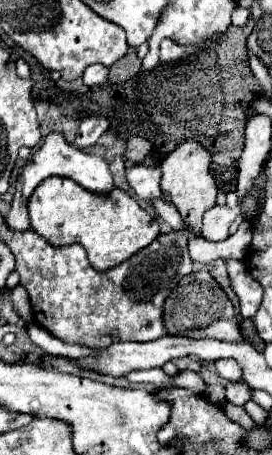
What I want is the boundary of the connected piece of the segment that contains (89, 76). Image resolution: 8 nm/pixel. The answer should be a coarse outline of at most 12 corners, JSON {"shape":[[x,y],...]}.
{"shape":[[89,65],[83,73],[87,87],[101,87],[109,81],[105,65]]}

